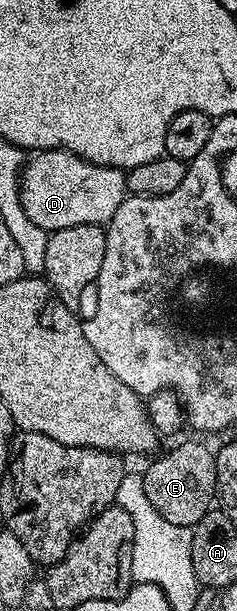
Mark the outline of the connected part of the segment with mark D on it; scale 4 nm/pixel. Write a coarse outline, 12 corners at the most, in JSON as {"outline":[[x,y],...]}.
{"outline":[[42,150],[20,175],[23,212],[50,232],[105,226],[126,171]]}

